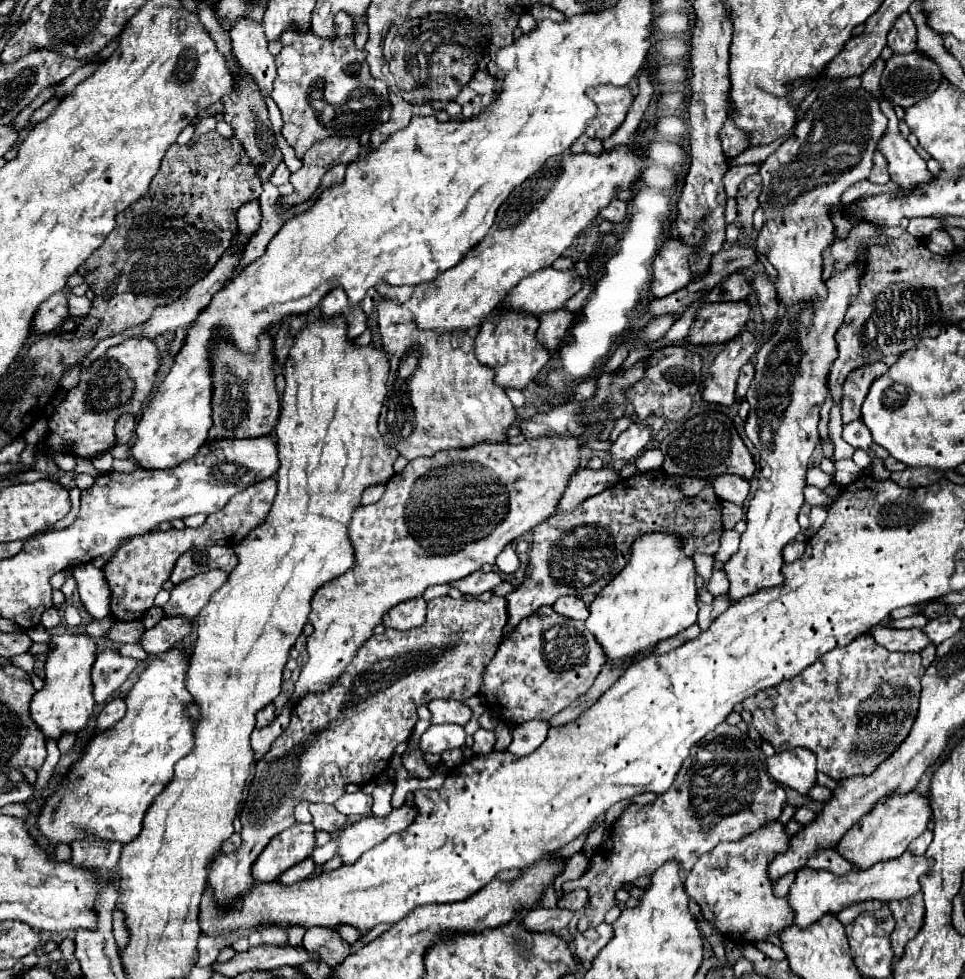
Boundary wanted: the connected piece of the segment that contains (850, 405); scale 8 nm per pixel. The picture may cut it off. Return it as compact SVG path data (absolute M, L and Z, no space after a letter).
M879 361L879 363L869 363L867 367L855 371L855 375L847 377L847 383L843 385L843 403L841 403L843 423L861 419L861 403L865 401L871 383L883 373L887 373L887 369L889 367L883 361Z

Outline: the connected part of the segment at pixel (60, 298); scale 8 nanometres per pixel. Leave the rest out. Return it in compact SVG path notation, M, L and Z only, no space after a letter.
M63 291L51 295L51 299L43 301L43 307L39 307L39 315L35 315L35 331L33 335L43 335L59 327L69 315L67 295Z

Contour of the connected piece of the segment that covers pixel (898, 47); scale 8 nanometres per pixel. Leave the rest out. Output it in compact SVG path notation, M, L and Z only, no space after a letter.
M903 13L897 17L893 29L889 31L887 41L893 53L911 53L917 49L917 29L909 13Z

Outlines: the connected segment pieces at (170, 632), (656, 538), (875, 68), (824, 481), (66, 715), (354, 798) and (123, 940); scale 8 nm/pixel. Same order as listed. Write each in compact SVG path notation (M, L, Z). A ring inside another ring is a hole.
M179 615L177 617L165 617L153 629L143 633L143 637L141 637L143 649L149 655L163 653L163 651L175 647L177 641L187 637L193 631L193 625L195 625L193 619L185 619Z
M651 533L651 535L639 537L631 547L631 559L627 567L597 593L595 601L589 605L589 613L591 615L585 621L585 627L589 629L591 635L595 635L611 667L621 667L631 663L633 659L655 653L655 647L659 641L675 637L677 633L693 625L697 621L695 567L693 567L693 559L683 555L679 537L663 535L663 533Z
M877 59L863 75L861 75L861 85L865 87L865 89L869 89L871 93L874 91L874 97L877 97L877 100L880 100L881 97L881 85L879 81L879 77L881 77L881 73L883 73L883 67L885 67L885 61L883 59Z
M811 467L807 471L807 485L813 485L813 487L819 487L819 489L825 489L827 485L833 483L833 477L823 473L819 467Z
M53 635L55 649L45 663L45 685L31 699L31 719L45 739L59 741L65 733L81 733L93 713L91 695L91 665L95 661L95 643L87 635Z
M361 791L357 793L351 793L351 795L341 795L335 803L337 811L341 811L343 815L369 815L371 813L371 805L373 805L373 799L371 795L363 795Z
M118 909L113 910L113 934L116 940L118 951L121 951L129 941L129 935L125 929L124 915Z

